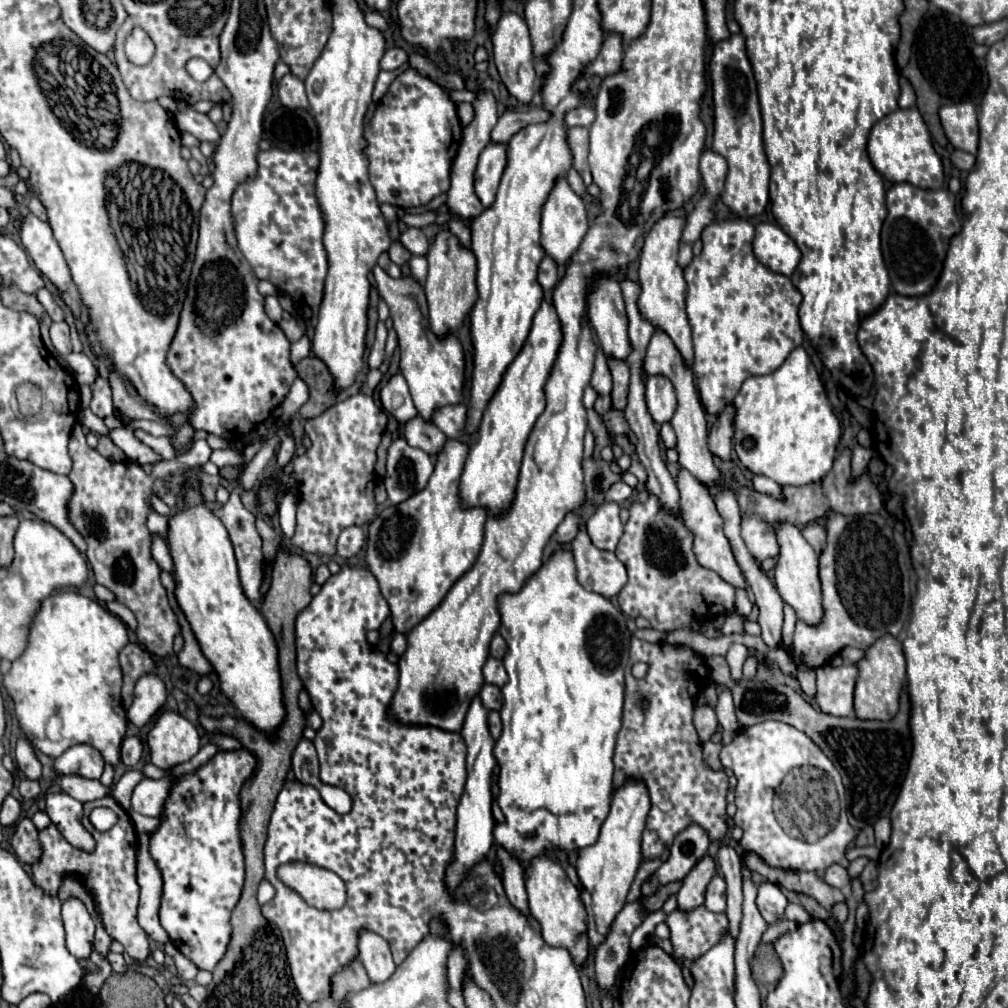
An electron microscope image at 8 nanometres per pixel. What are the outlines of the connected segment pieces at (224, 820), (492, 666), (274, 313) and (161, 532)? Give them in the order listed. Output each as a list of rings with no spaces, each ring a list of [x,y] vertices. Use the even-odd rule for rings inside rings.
[[[240,748],[232,752],[218,752],[208,764],[198,768],[192,776],[176,780],[164,804],[162,824],[150,838],[150,854],[160,866],[164,878],[164,894],[160,904],[160,924],[168,932],[174,946],[202,970],[214,970],[222,960],[230,940],[230,914],[242,892],[242,848],[238,834],[240,820],[240,788],[252,776],[256,758]]]
[[[488,658],[486,660],[486,664],[484,664],[484,680],[488,682],[488,684],[496,684],[496,686],[502,686],[504,682],[506,682],[506,670],[504,670],[504,666],[502,666],[502,660],[498,660],[498,658]]]
[[[276,294],[266,296],[266,314],[268,314],[268,318],[272,322],[280,322],[280,318],[282,318],[282,306],[280,306]]]
[[[152,512],[150,516],[148,516],[148,530],[152,532],[152,534],[156,534],[156,536],[160,536],[162,540],[166,540],[168,538],[168,522],[170,522],[170,518],[172,516],[162,516],[162,514],[158,514],[158,512]]]

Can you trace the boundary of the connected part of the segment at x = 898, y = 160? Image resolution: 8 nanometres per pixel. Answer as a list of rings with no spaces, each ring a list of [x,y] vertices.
[[[898,108],[874,124],[868,138],[868,154],[874,168],[890,182],[908,182],[918,188],[938,190],[944,186],[942,162],[932,146],[930,132],[918,108]]]

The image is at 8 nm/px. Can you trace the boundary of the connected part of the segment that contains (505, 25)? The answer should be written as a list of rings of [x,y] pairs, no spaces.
[[[516,12],[502,14],[492,34],[492,46],[494,46],[494,64],[500,72],[504,86],[520,104],[530,104],[534,96],[536,72],[534,72],[534,60],[532,60],[532,42],[530,42],[530,34],[524,18],[518,16]]]

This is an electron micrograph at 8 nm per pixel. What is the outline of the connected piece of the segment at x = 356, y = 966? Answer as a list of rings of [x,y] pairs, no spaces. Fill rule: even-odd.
[[[356,960],[344,972],[334,976],[334,980],[332,980],[332,998],[342,1000],[348,992],[358,992],[358,990],[364,990],[368,986],[370,986],[368,974],[366,974],[364,966]]]

